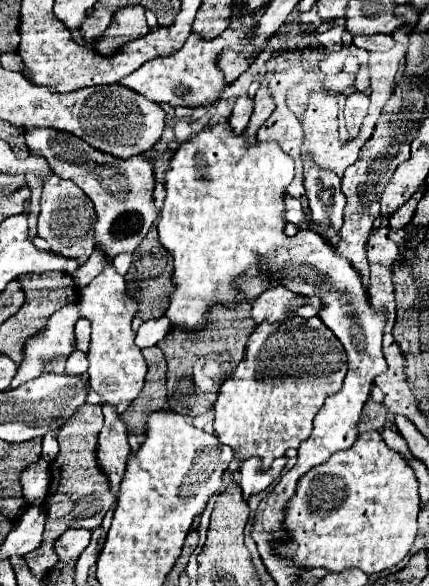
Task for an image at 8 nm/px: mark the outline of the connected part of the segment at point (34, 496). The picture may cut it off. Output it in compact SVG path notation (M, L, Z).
M40 457L36 463L28 465L22 471L22 491L28 505L40 505L48 493L48 485L50 485L50 469L44 457Z

